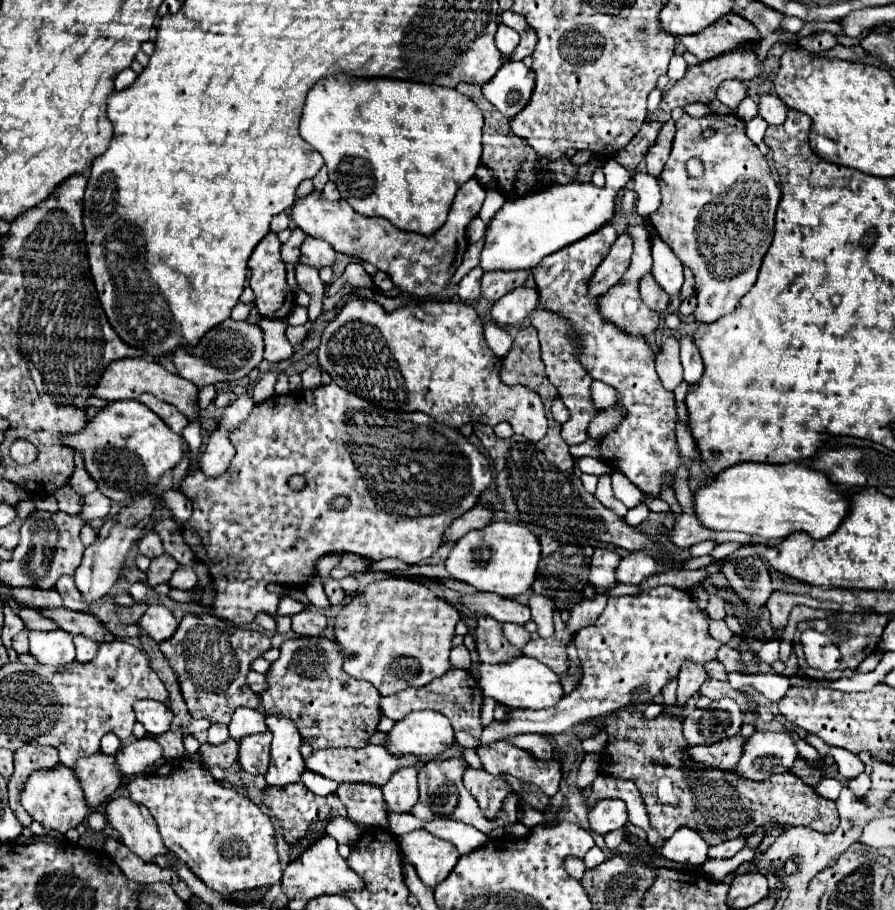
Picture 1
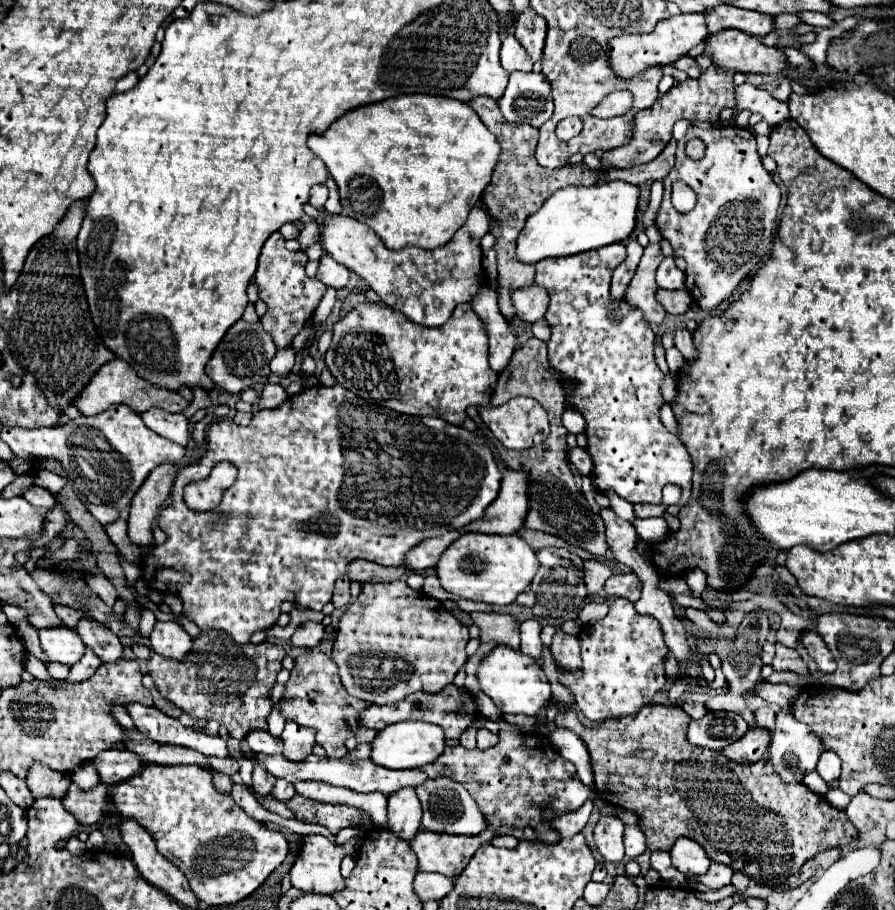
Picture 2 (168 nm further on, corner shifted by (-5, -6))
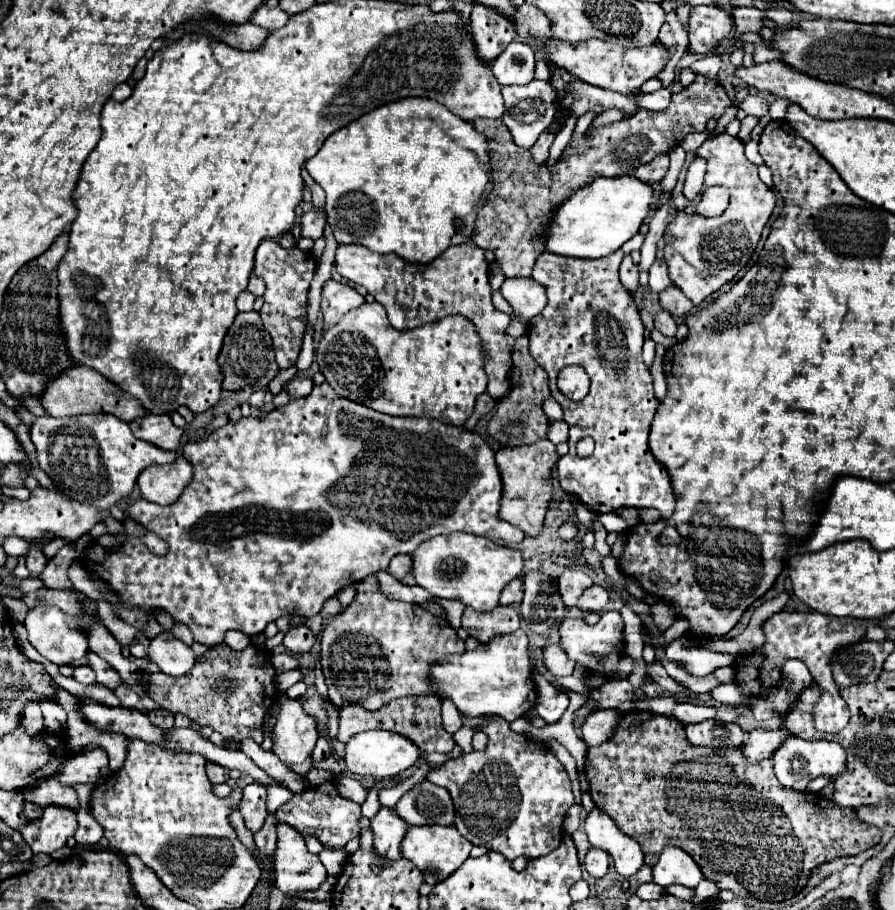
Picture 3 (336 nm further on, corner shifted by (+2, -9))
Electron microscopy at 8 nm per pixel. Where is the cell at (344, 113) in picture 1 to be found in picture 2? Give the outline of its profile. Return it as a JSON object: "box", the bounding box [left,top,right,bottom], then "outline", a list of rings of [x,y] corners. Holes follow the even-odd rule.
{"box":[307,95,501,251],"outline":[[[399,95],[381,103],[357,107],[337,119],[323,135],[311,135],[307,145],[323,159],[335,179],[343,215],[373,229],[387,249],[415,245],[429,251],[445,245],[467,221],[469,211],[489,185],[501,151],[495,135],[467,103],[436,95]]]}

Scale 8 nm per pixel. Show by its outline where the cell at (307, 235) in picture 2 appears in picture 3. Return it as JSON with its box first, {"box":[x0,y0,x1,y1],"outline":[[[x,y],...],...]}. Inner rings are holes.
{"box":[300,210,326,240],"outline":[[[314,210],[314,212],[304,214],[302,216],[302,222],[300,222],[300,238],[318,240],[322,236],[324,224],[326,224],[326,216],[322,212]]]}

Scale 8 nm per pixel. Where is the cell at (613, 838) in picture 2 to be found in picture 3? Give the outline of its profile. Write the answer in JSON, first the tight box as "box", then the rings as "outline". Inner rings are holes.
{"box":[584,848,608,878],"outline":[[[590,848],[584,860],[584,868],[594,876],[594,878],[602,878],[608,870],[608,852],[600,850],[600,848]]]}

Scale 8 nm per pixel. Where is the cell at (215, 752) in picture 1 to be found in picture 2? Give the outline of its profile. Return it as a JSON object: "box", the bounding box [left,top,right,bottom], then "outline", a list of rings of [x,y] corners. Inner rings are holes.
{"box":[209,757,239,775],"outline":[[[209,757],[213,769],[225,773],[225,775],[235,775],[239,771],[239,763],[235,759],[217,759],[217,757]]]}

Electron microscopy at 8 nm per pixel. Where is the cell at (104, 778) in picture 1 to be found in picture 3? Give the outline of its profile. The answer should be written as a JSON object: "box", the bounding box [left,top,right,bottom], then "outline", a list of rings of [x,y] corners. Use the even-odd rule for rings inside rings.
{"box":[20,806,78,854],"outline":[[[46,806],[44,814],[36,822],[28,822],[20,834],[34,854],[52,854],[66,846],[66,840],[78,830],[76,810],[64,806]]]}

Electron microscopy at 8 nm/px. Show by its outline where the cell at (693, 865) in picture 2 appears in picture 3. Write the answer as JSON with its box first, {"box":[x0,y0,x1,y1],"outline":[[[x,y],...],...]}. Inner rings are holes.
{"box":[652,846,704,888],"outline":[[[668,846],[660,856],[658,864],[652,868],[652,880],[664,888],[670,884],[694,888],[702,878],[704,876],[702,870],[698,870],[698,864],[676,846]]]}

